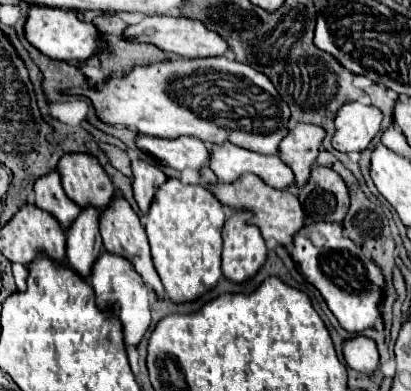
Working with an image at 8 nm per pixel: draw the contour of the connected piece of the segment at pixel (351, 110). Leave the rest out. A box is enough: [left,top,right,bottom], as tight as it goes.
[333,102,383,152]

